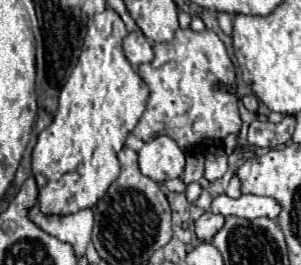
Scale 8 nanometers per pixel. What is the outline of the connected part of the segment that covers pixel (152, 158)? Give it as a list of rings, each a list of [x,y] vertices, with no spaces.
[[[157,135],[147,141],[139,151],[141,173],[157,183],[175,179],[183,173],[185,153],[169,135]]]

